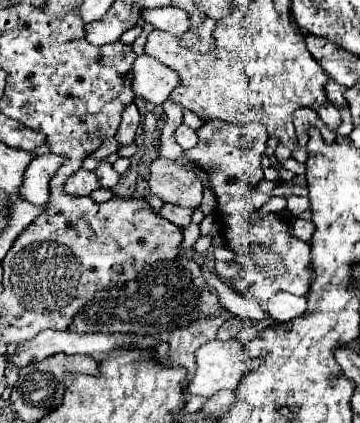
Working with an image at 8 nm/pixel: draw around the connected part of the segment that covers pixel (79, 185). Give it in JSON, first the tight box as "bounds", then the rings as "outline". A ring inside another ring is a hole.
{"bounds":[64,169,100,195],"outline":[[[80,169],[76,171],[72,177],[66,179],[64,183],[64,191],[68,195],[90,195],[94,189],[98,189],[100,183],[98,183],[98,177],[92,173],[92,171],[86,171],[86,169]]]}

